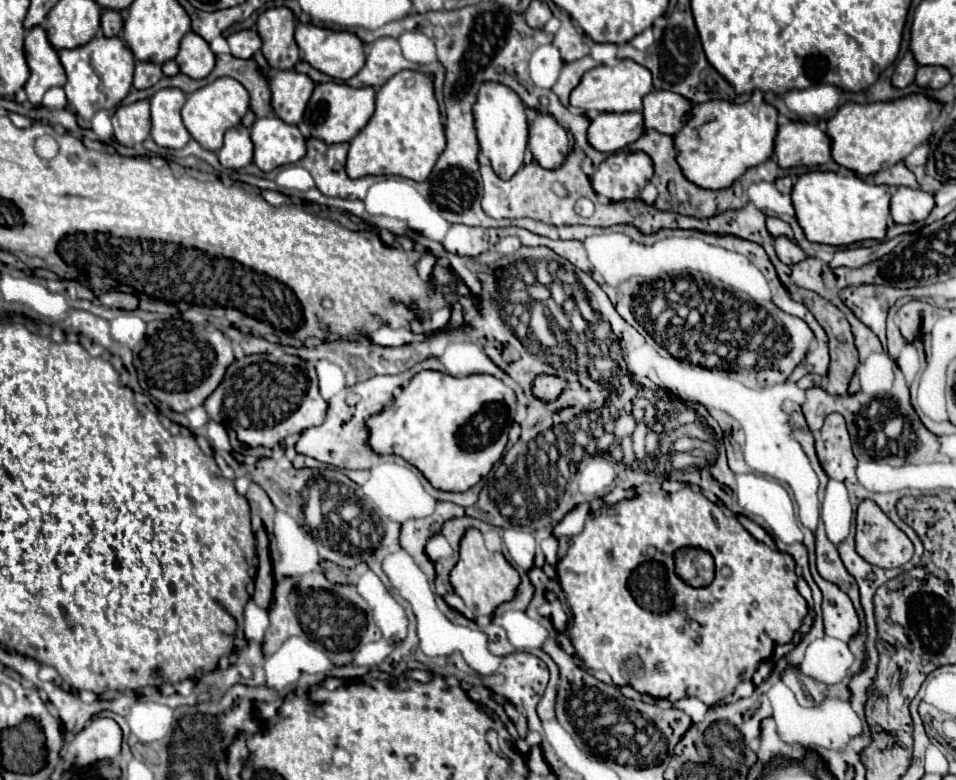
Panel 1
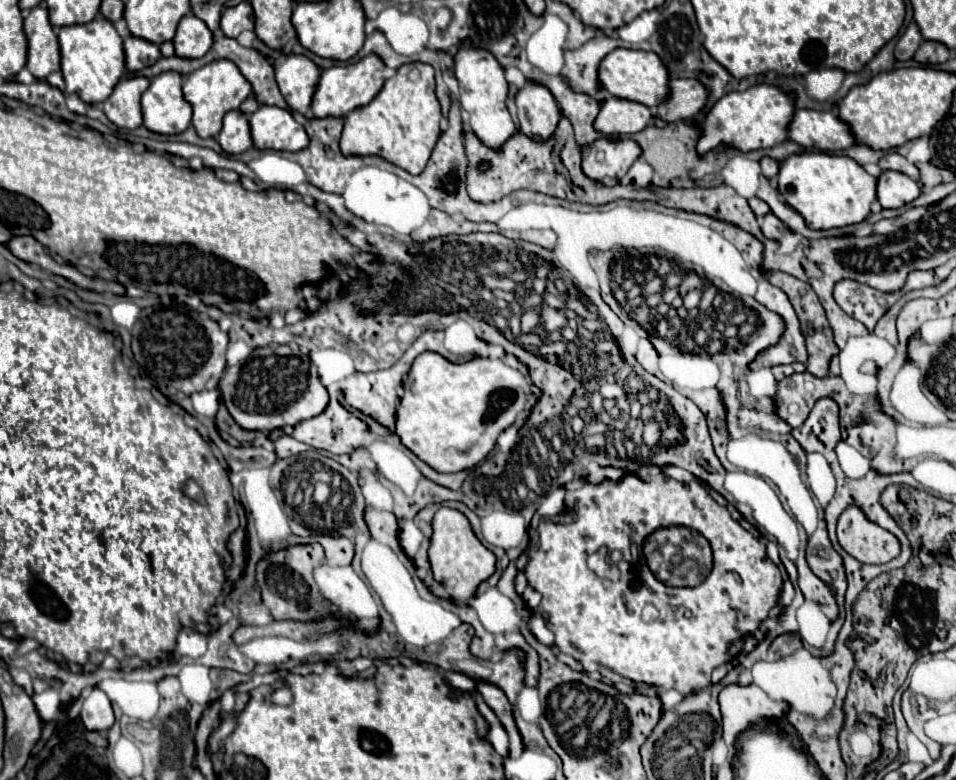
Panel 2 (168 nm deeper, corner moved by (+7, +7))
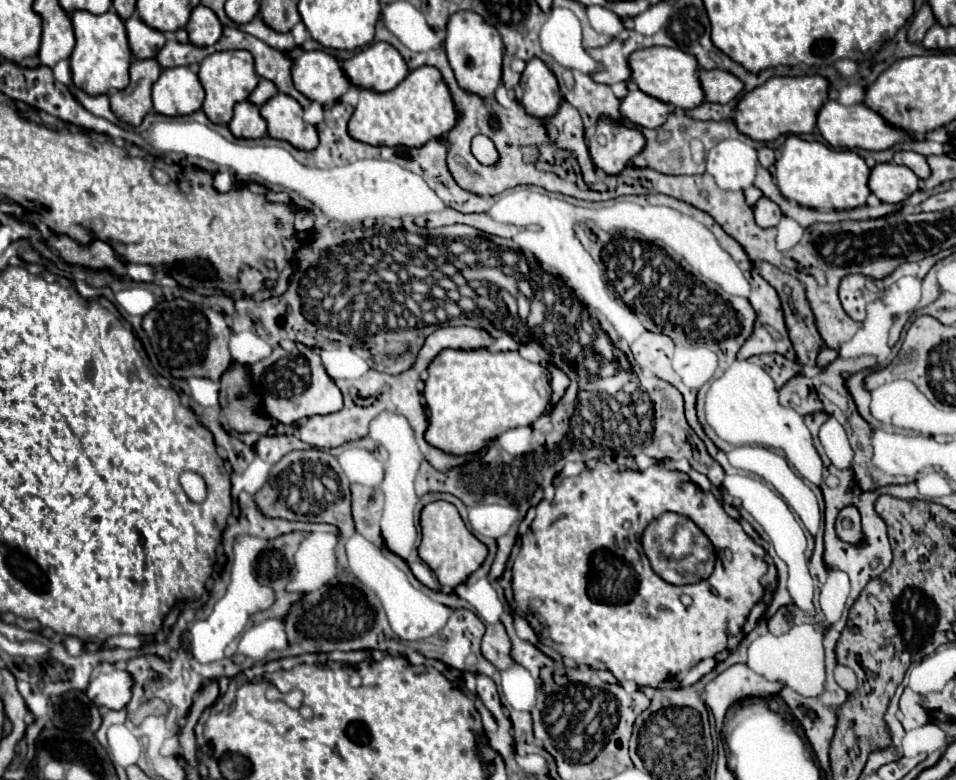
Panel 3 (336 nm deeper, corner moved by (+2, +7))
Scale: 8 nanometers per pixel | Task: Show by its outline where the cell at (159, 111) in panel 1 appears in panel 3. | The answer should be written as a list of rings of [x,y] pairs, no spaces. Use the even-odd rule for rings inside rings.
[[[166,68],[152,86],[154,112],[164,116],[188,116],[200,110],[204,100],[204,90],[198,76],[186,68]]]

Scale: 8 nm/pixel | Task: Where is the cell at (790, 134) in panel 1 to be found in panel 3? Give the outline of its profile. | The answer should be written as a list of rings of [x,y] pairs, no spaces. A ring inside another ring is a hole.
[[[828,100],[820,108],[818,120],[816,120],[816,132],[832,148],[846,148],[846,150],[854,150],[854,148],[862,148],[862,150],[886,150],[886,148],[890,148],[890,146],[910,138],[904,132],[900,132],[898,128],[886,124],[880,114],[876,114],[870,108],[866,108],[864,104],[842,106],[840,102],[834,102],[834,100]]]

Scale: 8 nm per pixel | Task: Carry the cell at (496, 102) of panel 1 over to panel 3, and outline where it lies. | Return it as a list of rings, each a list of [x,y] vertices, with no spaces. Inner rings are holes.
[[[456,12],[454,16],[450,16],[446,30],[448,30],[446,32],[448,42],[444,40],[444,48],[460,88],[484,100],[494,100],[494,94],[502,80],[502,58],[504,58],[504,46],[496,28],[486,24],[474,12]]]

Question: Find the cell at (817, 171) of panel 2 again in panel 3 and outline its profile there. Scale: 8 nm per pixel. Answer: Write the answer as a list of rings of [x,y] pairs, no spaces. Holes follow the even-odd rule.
[[[798,136],[786,138],[774,172],[776,184],[786,198],[814,210],[848,210],[864,206],[870,196],[868,176],[870,168],[856,152],[832,150],[822,142],[806,142]]]

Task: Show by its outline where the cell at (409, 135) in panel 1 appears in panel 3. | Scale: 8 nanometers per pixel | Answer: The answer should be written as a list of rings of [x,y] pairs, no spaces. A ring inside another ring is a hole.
[[[420,66],[390,92],[378,94],[372,90],[360,90],[360,100],[350,118],[348,134],[370,146],[420,148],[420,144],[426,144],[428,140],[446,136],[454,128],[456,118],[458,114],[442,74],[432,66]]]

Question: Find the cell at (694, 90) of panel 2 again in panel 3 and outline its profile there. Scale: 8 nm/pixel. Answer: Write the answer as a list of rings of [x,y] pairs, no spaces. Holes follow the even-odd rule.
[[[700,70],[700,86],[704,90],[704,100],[712,104],[728,104],[742,92],[742,82],[724,70]]]

